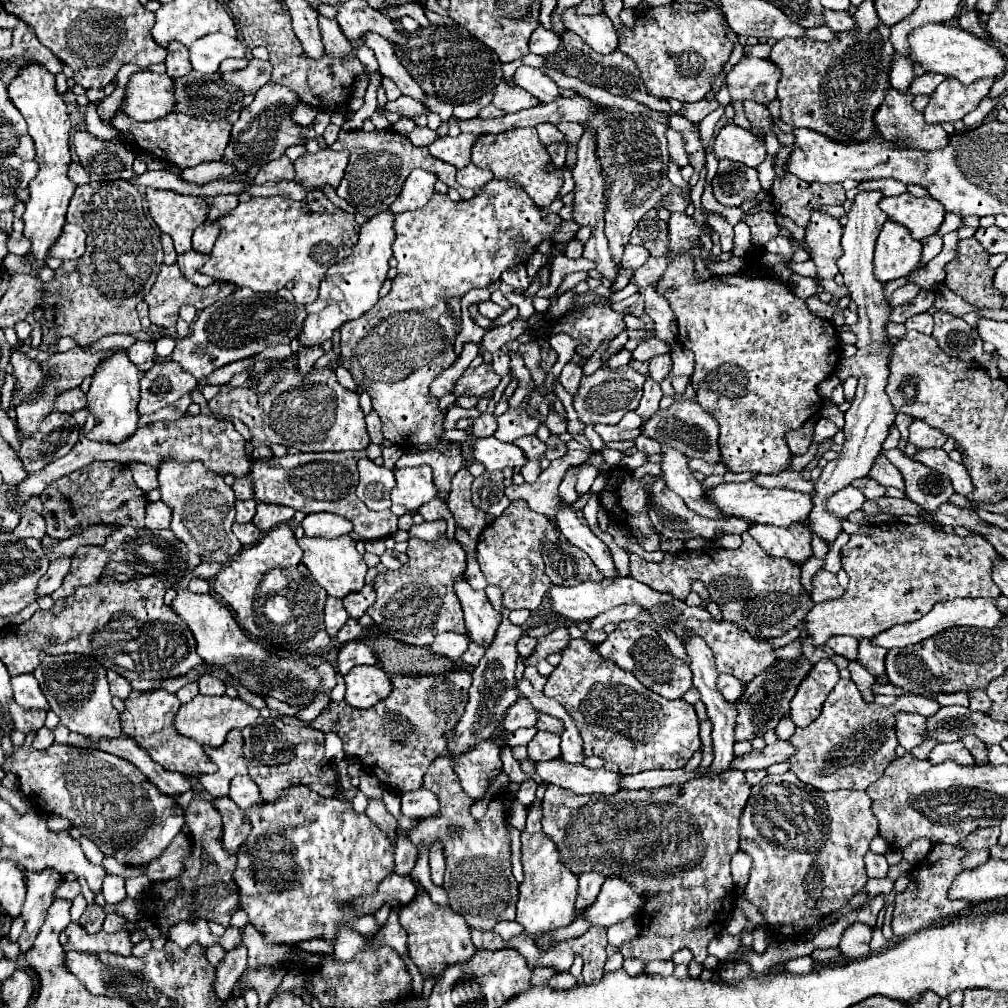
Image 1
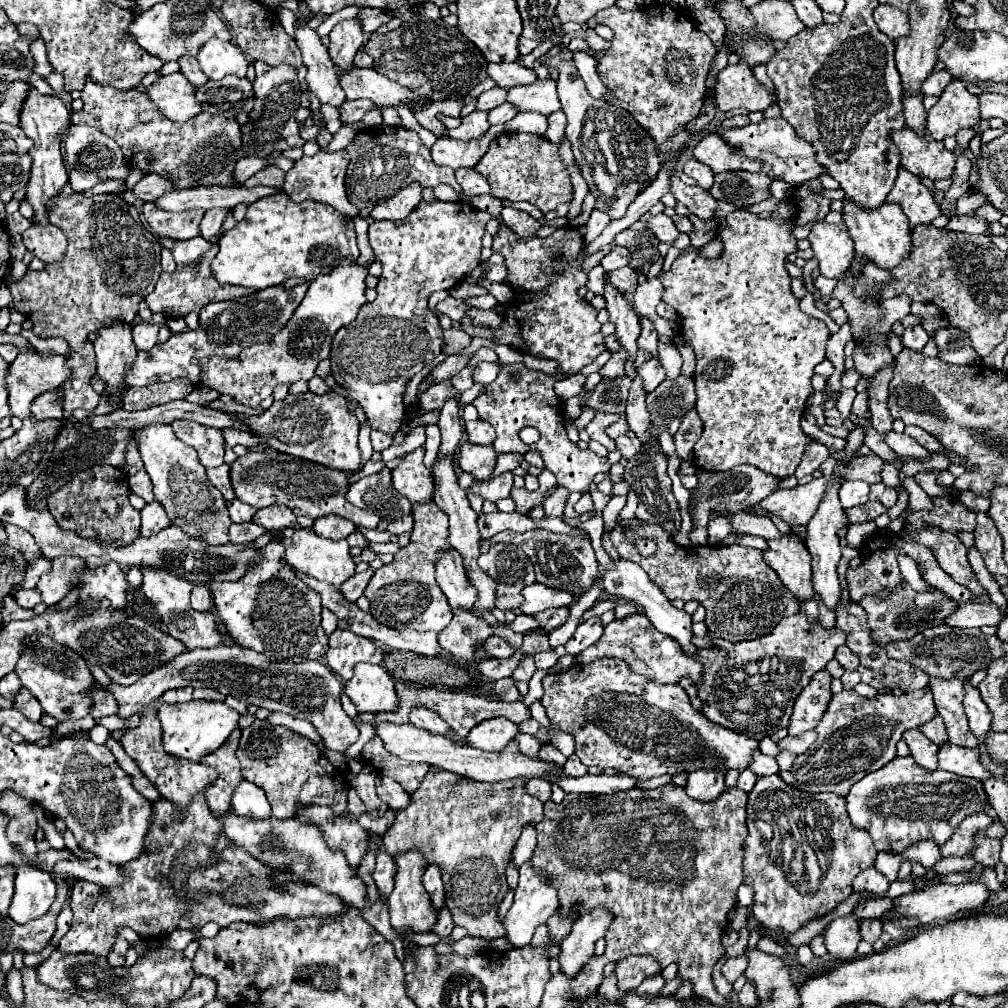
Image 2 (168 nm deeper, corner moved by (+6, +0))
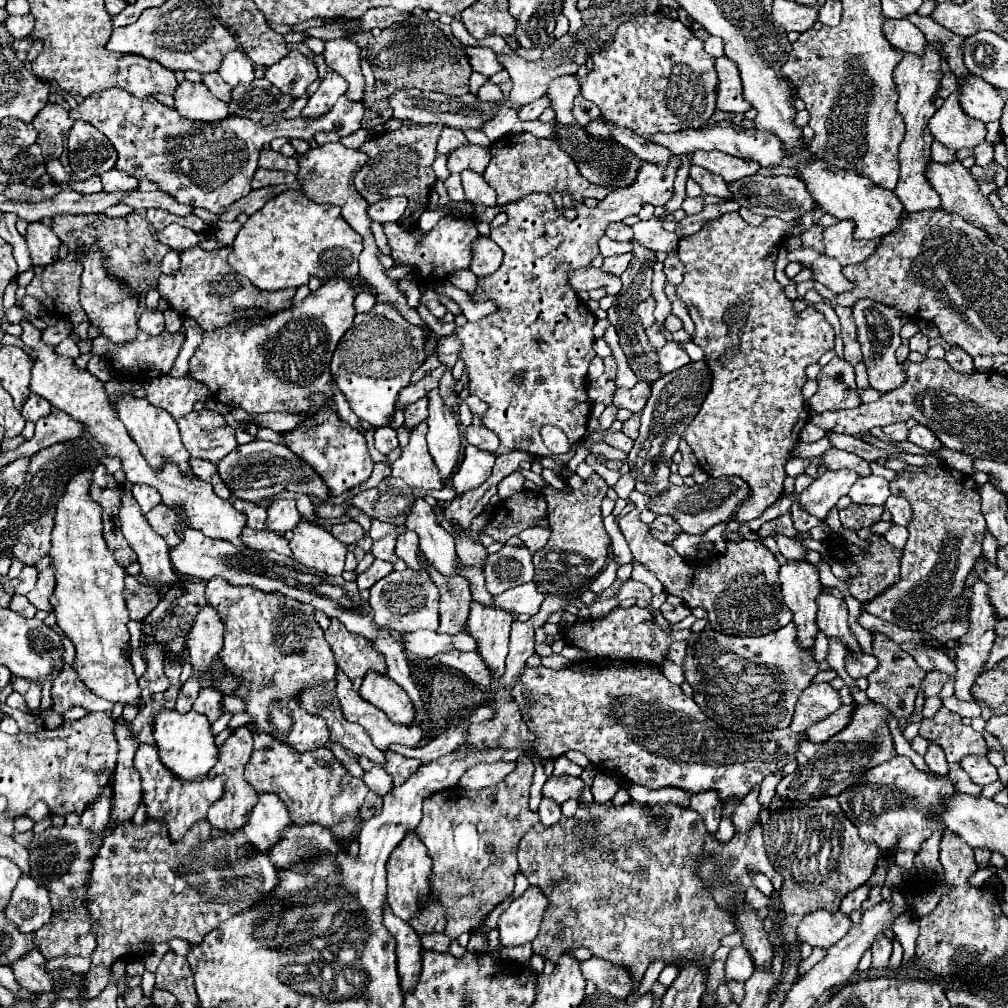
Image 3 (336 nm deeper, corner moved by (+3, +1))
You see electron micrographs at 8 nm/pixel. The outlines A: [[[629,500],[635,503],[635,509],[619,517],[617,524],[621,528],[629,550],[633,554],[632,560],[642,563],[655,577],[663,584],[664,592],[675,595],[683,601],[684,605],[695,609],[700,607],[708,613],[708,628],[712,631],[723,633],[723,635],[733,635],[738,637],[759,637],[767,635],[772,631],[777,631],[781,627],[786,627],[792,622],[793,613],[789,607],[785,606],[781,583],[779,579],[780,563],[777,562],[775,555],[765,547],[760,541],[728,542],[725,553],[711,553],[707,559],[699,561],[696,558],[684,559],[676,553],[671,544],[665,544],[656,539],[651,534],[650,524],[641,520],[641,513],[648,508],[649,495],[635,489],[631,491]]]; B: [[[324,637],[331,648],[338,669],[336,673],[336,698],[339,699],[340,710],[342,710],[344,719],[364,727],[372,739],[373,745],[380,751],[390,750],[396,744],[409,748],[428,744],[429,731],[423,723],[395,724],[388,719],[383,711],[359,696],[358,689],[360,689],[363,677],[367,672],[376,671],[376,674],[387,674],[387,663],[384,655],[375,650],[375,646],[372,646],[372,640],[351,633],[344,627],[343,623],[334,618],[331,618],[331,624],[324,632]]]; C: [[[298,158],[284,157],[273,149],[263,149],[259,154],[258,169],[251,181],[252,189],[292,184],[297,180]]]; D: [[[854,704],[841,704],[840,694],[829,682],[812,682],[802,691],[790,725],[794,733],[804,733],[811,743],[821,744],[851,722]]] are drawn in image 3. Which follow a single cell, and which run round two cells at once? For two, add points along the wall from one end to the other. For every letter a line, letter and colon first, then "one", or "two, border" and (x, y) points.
A: one
B: two, border (338, 670), (344, 673), (350, 681), (352, 688), (357, 692)
C: two, border (258, 168), (287, 170), (295, 174)
D: two, border (842, 704), (830, 714), (809, 726), (804, 732)

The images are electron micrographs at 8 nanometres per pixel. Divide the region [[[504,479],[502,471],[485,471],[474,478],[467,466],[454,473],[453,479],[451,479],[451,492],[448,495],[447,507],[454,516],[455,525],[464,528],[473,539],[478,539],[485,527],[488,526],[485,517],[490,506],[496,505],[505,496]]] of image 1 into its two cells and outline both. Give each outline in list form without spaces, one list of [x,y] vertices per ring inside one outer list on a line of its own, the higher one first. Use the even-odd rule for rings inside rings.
[[[467,466],[454,473],[447,507],[454,516],[455,525],[464,528],[473,539],[478,539],[488,524],[485,520],[487,514],[475,508],[471,502],[471,485],[474,479]]]
[[[485,471],[475,478],[471,485],[471,502],[484,513],[490,506],[496,505],[505,496],[504,476],[502,471]]]

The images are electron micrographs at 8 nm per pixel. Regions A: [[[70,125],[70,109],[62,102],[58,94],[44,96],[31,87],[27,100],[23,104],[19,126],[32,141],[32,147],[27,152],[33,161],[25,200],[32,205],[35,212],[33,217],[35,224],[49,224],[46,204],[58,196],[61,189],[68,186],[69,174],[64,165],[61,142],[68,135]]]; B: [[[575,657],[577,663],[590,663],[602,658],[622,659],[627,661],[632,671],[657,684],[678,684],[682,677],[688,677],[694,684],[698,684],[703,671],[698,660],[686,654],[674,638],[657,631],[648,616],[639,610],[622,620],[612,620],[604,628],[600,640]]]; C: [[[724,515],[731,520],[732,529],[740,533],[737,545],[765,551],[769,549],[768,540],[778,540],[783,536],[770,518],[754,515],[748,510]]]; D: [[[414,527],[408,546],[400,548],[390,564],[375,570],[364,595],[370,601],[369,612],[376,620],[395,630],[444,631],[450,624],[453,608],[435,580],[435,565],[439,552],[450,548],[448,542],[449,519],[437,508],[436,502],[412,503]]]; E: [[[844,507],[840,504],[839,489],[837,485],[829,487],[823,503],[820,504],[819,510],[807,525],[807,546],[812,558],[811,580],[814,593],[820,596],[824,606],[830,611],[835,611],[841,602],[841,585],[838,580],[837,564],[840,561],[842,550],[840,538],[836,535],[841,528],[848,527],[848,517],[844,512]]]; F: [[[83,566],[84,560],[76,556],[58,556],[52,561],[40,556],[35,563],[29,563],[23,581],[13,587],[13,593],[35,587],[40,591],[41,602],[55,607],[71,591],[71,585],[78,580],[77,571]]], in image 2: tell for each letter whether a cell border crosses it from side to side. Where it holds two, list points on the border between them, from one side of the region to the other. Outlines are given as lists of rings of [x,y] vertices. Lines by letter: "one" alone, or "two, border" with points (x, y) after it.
A: one
B: one
C: two, border (740, 534), (742, 532), (758, 535), (766, 541)
D: one
E: one
F: two, border (51, 561), (51, 567), (39, 578), (35, 586)

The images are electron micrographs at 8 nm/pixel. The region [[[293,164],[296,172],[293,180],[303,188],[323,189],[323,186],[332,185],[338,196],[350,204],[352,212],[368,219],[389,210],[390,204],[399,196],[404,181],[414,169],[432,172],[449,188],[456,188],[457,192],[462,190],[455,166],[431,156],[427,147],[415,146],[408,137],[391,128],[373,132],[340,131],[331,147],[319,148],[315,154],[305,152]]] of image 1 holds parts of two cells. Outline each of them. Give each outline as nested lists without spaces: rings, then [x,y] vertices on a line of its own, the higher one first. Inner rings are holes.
[[[391,128],[374,130],[373,132],[338,133],[336,142],[332,144],[332,150],[349,152],[349,162],[345,174],[336,187],[336,192],[340,198],[350,204],[352,212],[361,214],[366,218],[371,218],[389,210],[390,204],[396,201],[403,188],[404,181],[414,169],[432,172],[438,179],[449,188],[456,188],[457,192],[462,190],[462,186],[457,181],[457,169],[450,163],[438,160],[430,155],[427,147],[415,146],[408,137]]]
[[[332,147],[319,148],[318,152],[311,154],[305,152],[294,164],[296,172],[295,180],[298,184],[306,189],[323,189],[323,186],[332,185],[338,187],[345,174],[349,162],[349,152],[332,150]]]

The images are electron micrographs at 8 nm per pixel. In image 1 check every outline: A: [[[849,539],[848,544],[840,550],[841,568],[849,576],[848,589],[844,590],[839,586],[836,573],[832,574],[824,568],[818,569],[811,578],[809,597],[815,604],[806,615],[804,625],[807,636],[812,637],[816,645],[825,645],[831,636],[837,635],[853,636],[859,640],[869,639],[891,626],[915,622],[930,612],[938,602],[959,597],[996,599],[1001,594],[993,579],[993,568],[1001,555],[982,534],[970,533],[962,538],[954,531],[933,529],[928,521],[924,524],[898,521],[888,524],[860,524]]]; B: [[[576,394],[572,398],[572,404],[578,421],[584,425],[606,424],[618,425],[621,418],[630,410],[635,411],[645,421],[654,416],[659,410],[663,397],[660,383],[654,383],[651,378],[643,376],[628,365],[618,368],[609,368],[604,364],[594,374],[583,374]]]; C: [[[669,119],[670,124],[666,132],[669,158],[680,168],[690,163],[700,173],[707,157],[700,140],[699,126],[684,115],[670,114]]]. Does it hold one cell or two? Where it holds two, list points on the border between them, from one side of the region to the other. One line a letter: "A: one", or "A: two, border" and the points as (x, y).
A: two, border (845, 590), (839, 598), (815, 603)
B: two, border (647, 377), (643, 383), (642, 393), (635, 411)
C: two, border (669, 127), (679, 132), (683, 149), (689, 162)

